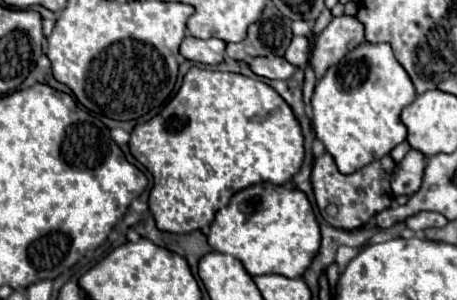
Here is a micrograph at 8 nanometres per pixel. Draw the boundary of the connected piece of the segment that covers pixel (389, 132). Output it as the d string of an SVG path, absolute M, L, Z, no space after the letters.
M363 41L341 63L329 67L315 85L311 99L315 135L335 157L341 173L355 173L405 141L407 127L401 123L401 109L413 103L415 97L417 91L389 43Z

